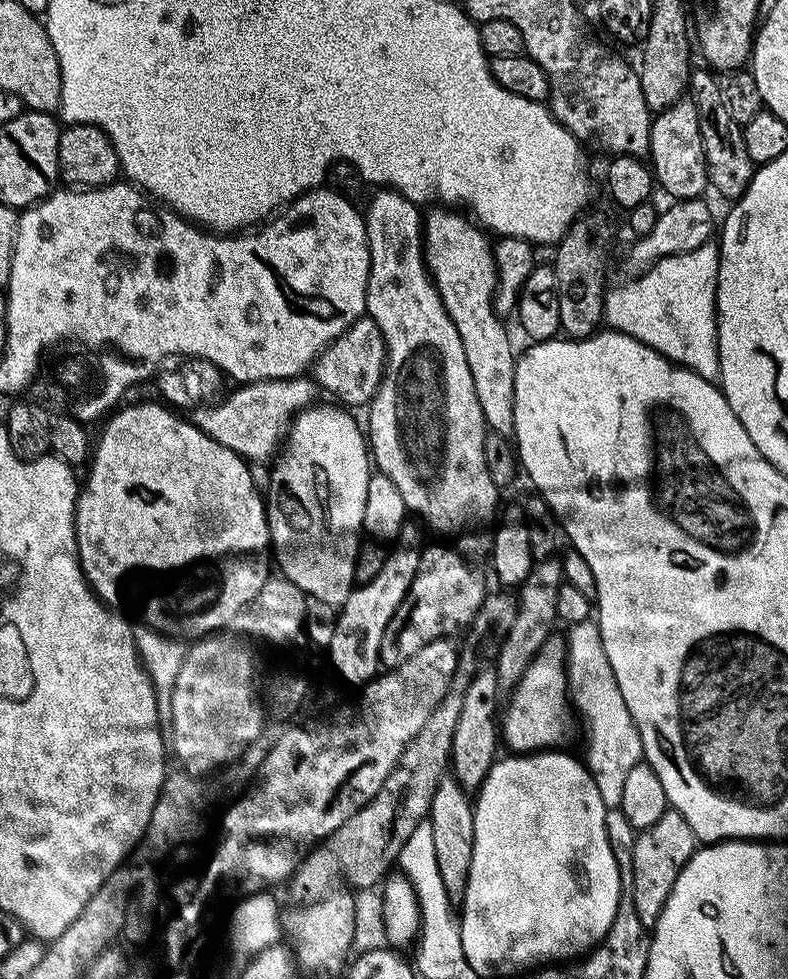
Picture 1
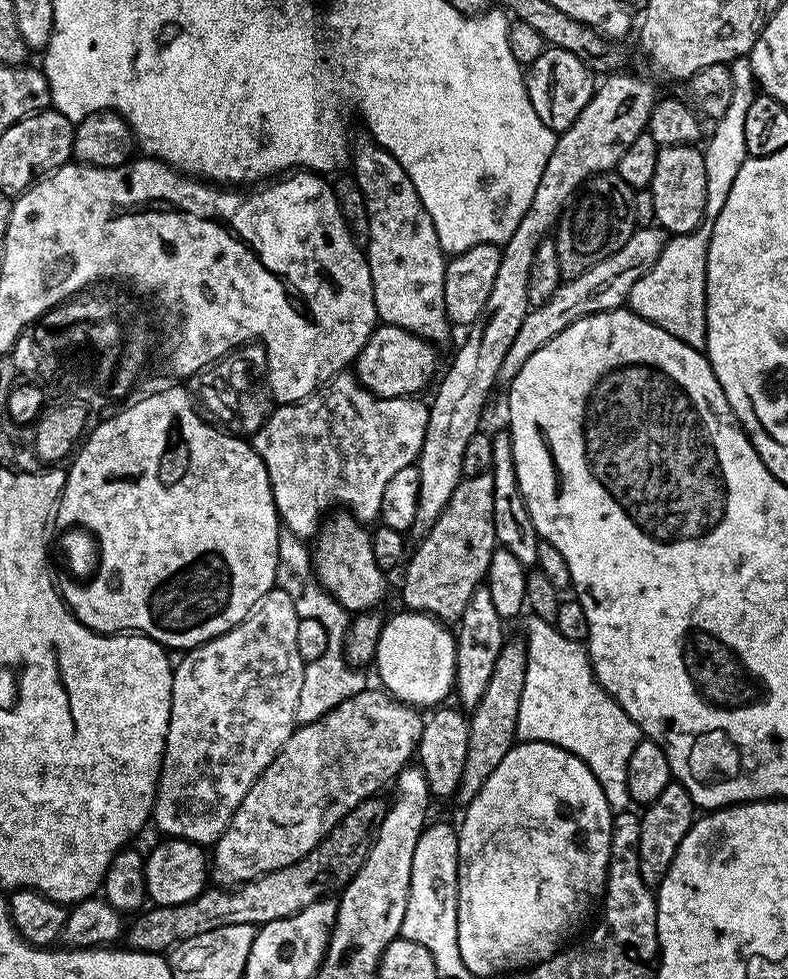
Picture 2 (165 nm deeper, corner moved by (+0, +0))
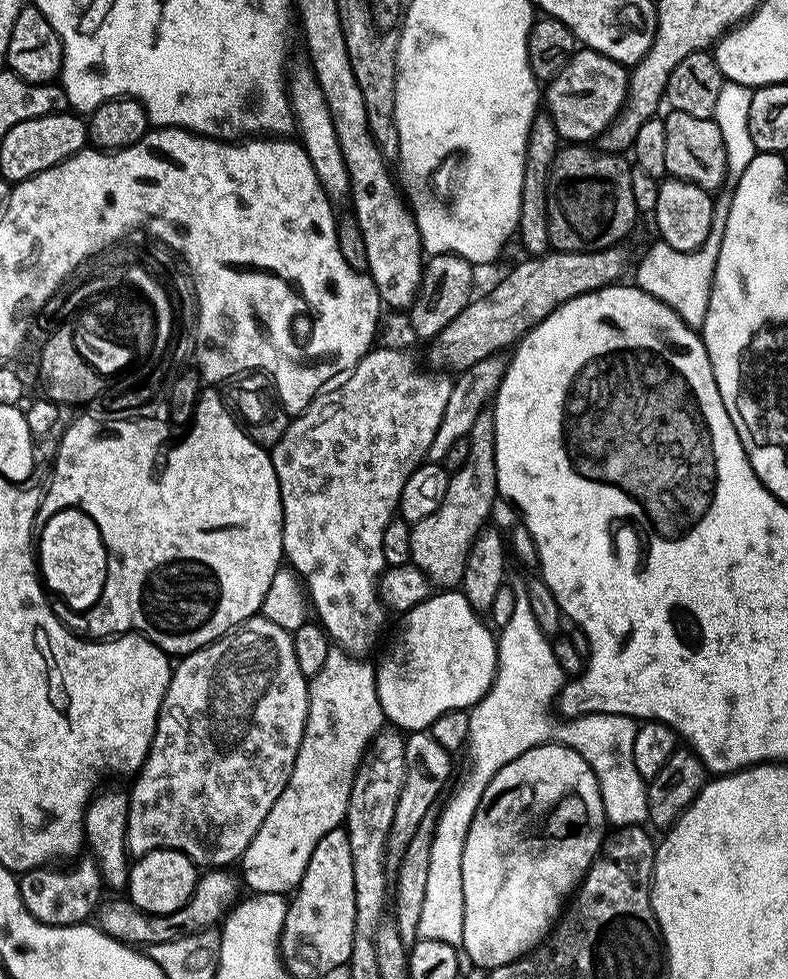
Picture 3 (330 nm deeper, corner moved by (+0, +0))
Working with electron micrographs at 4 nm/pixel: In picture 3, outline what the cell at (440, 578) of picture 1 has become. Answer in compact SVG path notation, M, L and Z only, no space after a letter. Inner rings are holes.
M485 410L474 418L467 437L468 453L466 463L451 473L446 486L446 498L442 498L442 506L430 514L430 518L422 518L411 525L410 563L421 568L433 585L440 590L452 590L464 579L466 570L466 554L470 554L470 546L478 534L489 523L488 515L498 501L496 486L496 459L494 458L494 418L491 411Z

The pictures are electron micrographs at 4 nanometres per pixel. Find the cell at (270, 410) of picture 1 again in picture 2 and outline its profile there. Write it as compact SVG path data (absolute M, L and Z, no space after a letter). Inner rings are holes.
M348 370L333 376L305 400L273 407L261 428L251 433L250 443L266 466L281 525L301 538L312 538L320 531L325 517L336 509L350 509L352 515L361 522L375 521L380 514L386 482L390 482L398 470L406 470L406 466L419 461L422 442L426 438L427 421L428 404L425 401L406 396L375 396L362 387Z

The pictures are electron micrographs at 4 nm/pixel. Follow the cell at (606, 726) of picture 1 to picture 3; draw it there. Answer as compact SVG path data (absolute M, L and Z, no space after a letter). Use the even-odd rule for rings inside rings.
M523 579L511 581L516 601L510 620L498 632L496 676L492 679L492 689L468 712L470 730L466 753L472 761L456 793L448 801L443 801L444 809L442 804L440 816L435 817L436 829L432 832L430 875L426 882L426 902L422 902L420 936L450 942L450 946L457 949L464 942L462 850L466 846L466 834L470 830L470 822L474 822L478 802L502 766L514 762L514 758L526 754L526 750L534 750L543 744L565 744L590 766L598 782L605 821L613 829L643 825L648 820L648 785L634 766L637 721L631 716L607 714L579 716L577 720L552 720L554 701L565 687L566 677L562 666L558 666L558 658L554 658L552 640L542 634L530 611L524 586Z

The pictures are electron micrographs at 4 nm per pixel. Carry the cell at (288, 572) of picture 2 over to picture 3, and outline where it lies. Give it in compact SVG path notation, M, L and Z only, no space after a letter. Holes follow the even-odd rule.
M329 647L325 665L316 676L309 679L307 724L290 778L238 862L239 869L242 868L241 881L247 889L250 888L248 890L251 893L285 895L299 887L314 847L323 835L343 825L356 769L371 739L383 729L385 722L381 703L378 702L375 667L366 663L365 659L351 656L338 647Z

